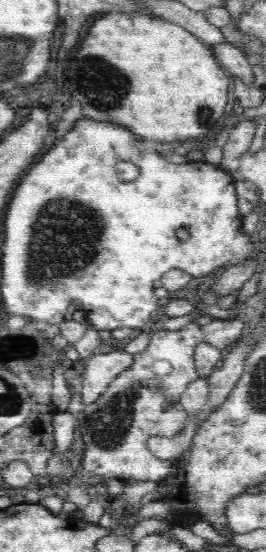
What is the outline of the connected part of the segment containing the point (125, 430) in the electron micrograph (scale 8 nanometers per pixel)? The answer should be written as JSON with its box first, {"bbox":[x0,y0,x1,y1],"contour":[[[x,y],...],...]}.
{"bbox":[76,317,244,481],"contour":[[[234,317],[229,320],[207,320],[207,326],[197,326],[197,322],[191,322],[177,332],[159,330],[159,332],[150,333],[151,342],[149,342],[149,346],[134,354],[133,364],[121,371],[111,381],[111,384],[101,394],[97,402],[84,405],[82,410],[76,414],[76,422],[79,422],[81,438],[83,444],[85,444],[84,458],[82,459],[82,466],[85,471],[105,478],[156,481],[161,480],[162,476],[168,475],[179,464],[180,457],[169,461],[157,458],[148,449],[147,442],[151,436],[175,438],[183,430],[188,414],[178,400],[186,386],[192,381],[191,370],[195,370],[194,354],[197,345],[206,343],[219,349],[231,346],[239,338],[242,338],[244,328],[243,322],[236,320]]]}

